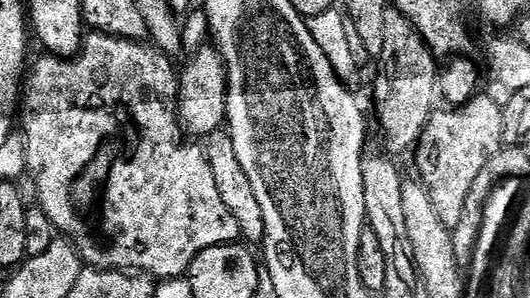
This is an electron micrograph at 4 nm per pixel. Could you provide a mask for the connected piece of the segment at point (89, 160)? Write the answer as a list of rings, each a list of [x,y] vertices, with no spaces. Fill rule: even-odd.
[[[89,33],[81,44],[80,55],[72,59],[59,59],[55,55],[46,54],[44,58],[34,67],[32,64],[23,83],[23,110],[19,119],[20,122],[25,122],[23,136],[28,170],[37,178],[36,202],[45,210],[47,217],[51,217],[58,232],[72,240],[88,266],[113,271],[132,269],[137,273],[148,273],[157,281],[180,279],[188,272],[191,261],[195,261],[195,257],[203,253],[203,249],[235,243],[241,239],[239,221],[235,221],[235,213],[231,213],[231,209],[223,205],[223,197],[219,197],[219,188],[215,185],[215,176],[211,174],[211,165],[204,146],[197,141],[185,143],[187,135],[175,106],[179,95],[179,71],[178,68],[173,68],[174,60],[170,56],[164,55],[145,41],[120,39],[118,35]]]

